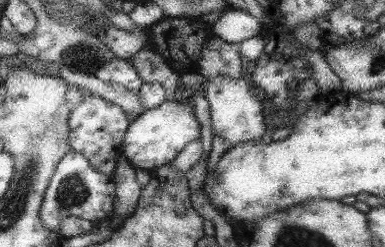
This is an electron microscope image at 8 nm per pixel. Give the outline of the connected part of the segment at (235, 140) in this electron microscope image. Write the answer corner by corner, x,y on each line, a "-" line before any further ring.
216,76
205,79
201,88
204,89
204,98
209,105
212,135
223,139
228,150
236,144
261,141
265,131
261,97
250,82
246,82
243,77
232,79
228,76

